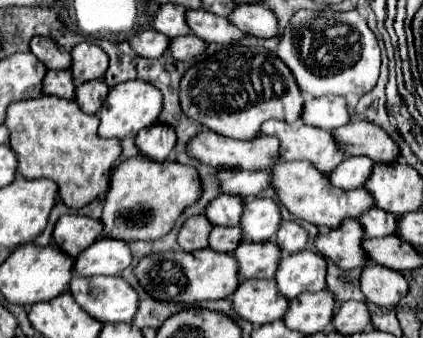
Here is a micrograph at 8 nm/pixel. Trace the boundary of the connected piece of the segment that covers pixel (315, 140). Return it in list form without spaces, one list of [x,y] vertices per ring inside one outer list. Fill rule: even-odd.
[[[266,121],[262,127],[260,127],[260,133],[262,135],[274,135],[278,137],[280,141],[280,157],[285,161],[294,161],[306,159],[318,169],[318,171],[332,171],[338,163],[342,163],[342,159],[346,157],[342,147],[336,143],[336,139],[332,137],[330,131],[324,131],[324,129],[318,129],[318,127],[310,127],[306,123],[296,123],[296,125],[290,125],[290,123],[282,123],[282,121]]]

